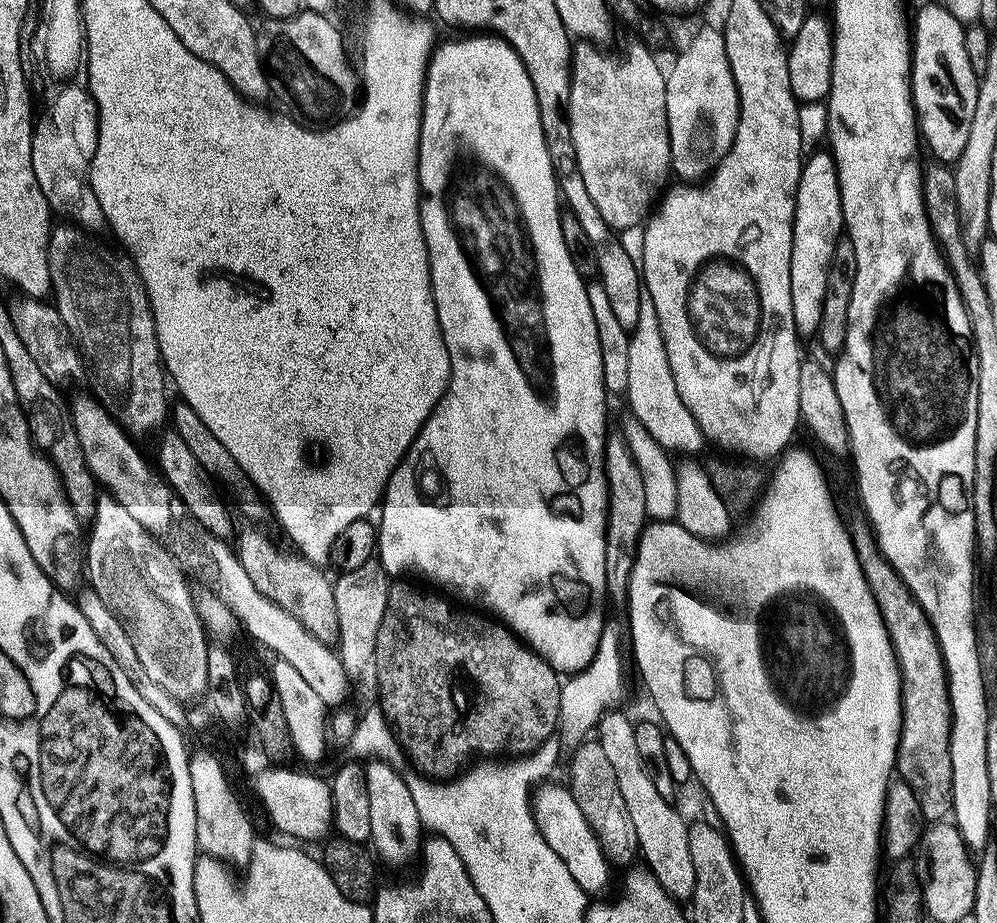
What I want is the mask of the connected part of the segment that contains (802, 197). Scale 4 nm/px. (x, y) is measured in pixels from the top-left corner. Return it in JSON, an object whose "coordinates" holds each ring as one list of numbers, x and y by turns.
{"coordinates":[[824,150,817,156,809,155,804,165,804,173,796,195,796,221,794,222,794,242,792,243,792,261,790,262,790,290,794,298,794,322,796,332,802,338,815,337,825,327,824,307,828,304,830,285,828,279,832,273,832,262,838,255,836,243,840,240,840,232,845,231,844,202,840,189,840,172,836,168,836,157,831,151]]}

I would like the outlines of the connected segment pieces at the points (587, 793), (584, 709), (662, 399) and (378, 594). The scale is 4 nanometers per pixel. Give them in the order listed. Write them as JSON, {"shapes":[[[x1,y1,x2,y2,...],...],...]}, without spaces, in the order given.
{"shapes":[[[584,742,577,748,580,749,577,750,576,758,572,762,570,791,574,794,578,806,582,806,582,814,596,832,600,844,608,854,609,861,618,866,628,863,631,865,633,863,631,860,640,856,638,830,634,830,630,810,626,810,626,802,622,799,622,789,618,786,614,769,606,759,606,753,602,751,599,742]],[[605,627,604,637,600,643,598,654,594,662,585,672,575,673,571,678,565,679,562,684,562,710,560,723,562,725,563,739,583,741,597,731,600,719,610,709,613,709,624,694,624,652,620,649,620,636,612,629]],[[641,288,641,306,638,324,630,336,628,345,629,368,626,399,634,412,633,417,650,432,652,438,665,451,675,454,694,454,706,446,704,434,692,412,678,394,673,370,669,365,668,351,661,334,658,314,650,290]],[[379,559,366,562,361,569,341,575,334,584,335,606,338,608,339,634,338,655,348,679,362,701,379,699,380,671,377,666,377,638,385,620,391,592,389,573]]]}

